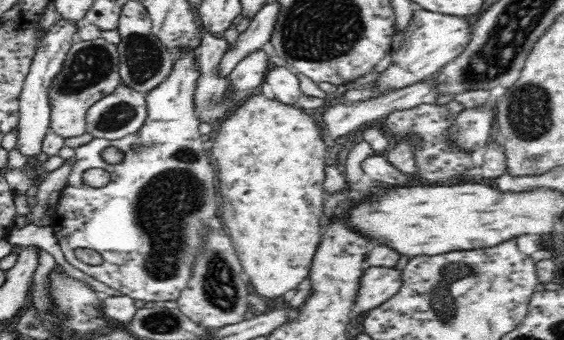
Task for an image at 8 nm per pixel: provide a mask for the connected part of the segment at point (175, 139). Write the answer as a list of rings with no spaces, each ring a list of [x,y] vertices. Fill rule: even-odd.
[[[180,46],[168,77],[145,94],[148,113],[144,125],[136,133],[122,139],[94,138],[90,143],[76,148],[76,162],[68,177],[68,183],[57,194],[57,207],[52,224],[66,261],[134,300],[165,302],[178,299],[182,289],[188,285],[192,269],[204,249],[204,237],[214,229],[212,223],[218,217],[214,215],[218,211],[214,169],[208,160],[208,144],[200,140],[202,134],[198,125],[201,121],[194,103],[194,91],[199,77],[196,50],[192,46]],[[110,146],[124,151],[126,158],[120,165],[108,165],[100,159],[100,151]],[[92,167],[108,171],[110,182],[100,188],[85,184],[82,174]],[[76,247],[98,251],[104,258],[103,263],[98,266],[79,264],[74,254]]]

